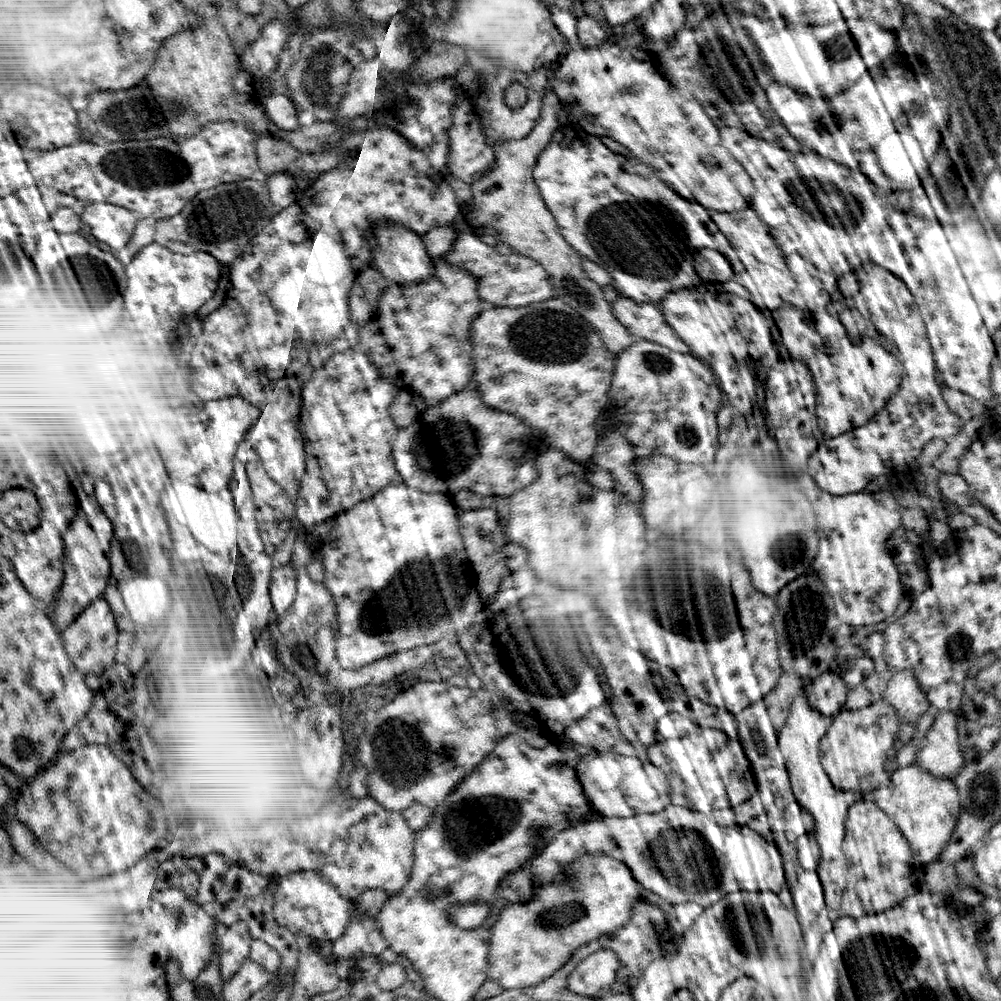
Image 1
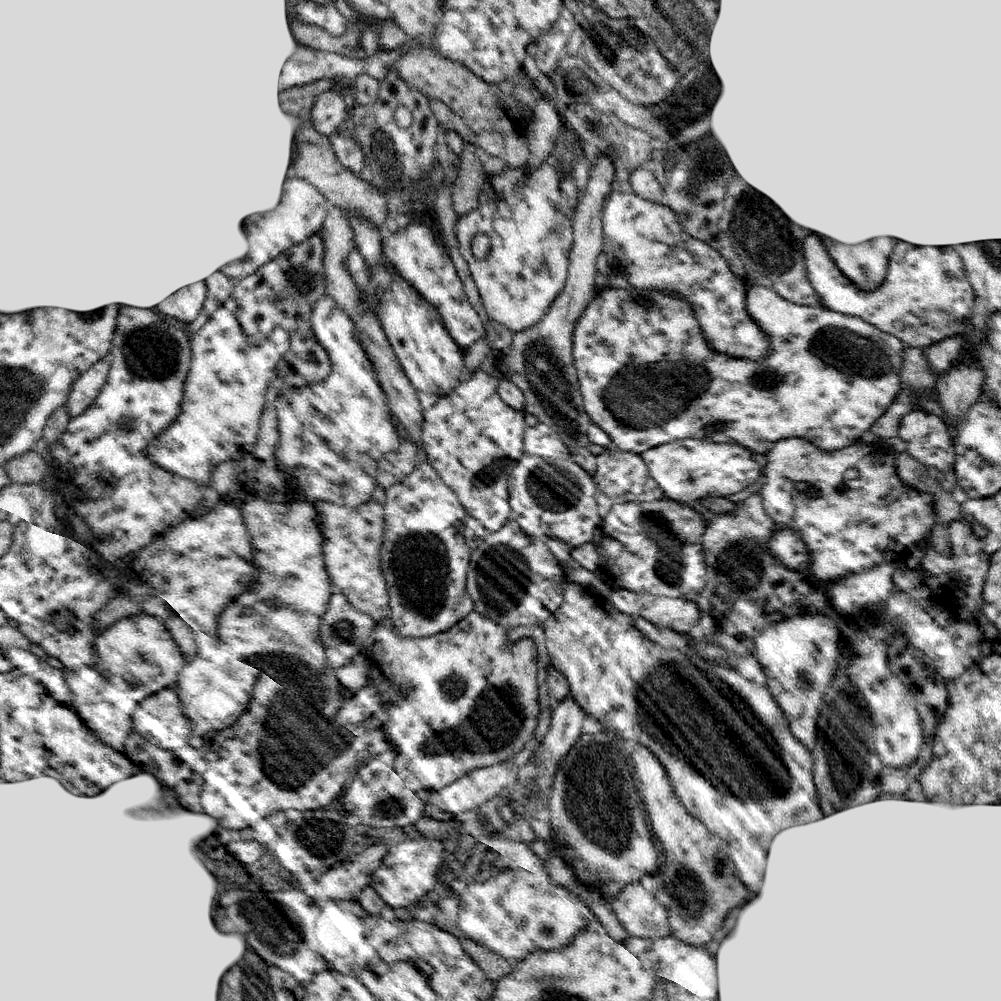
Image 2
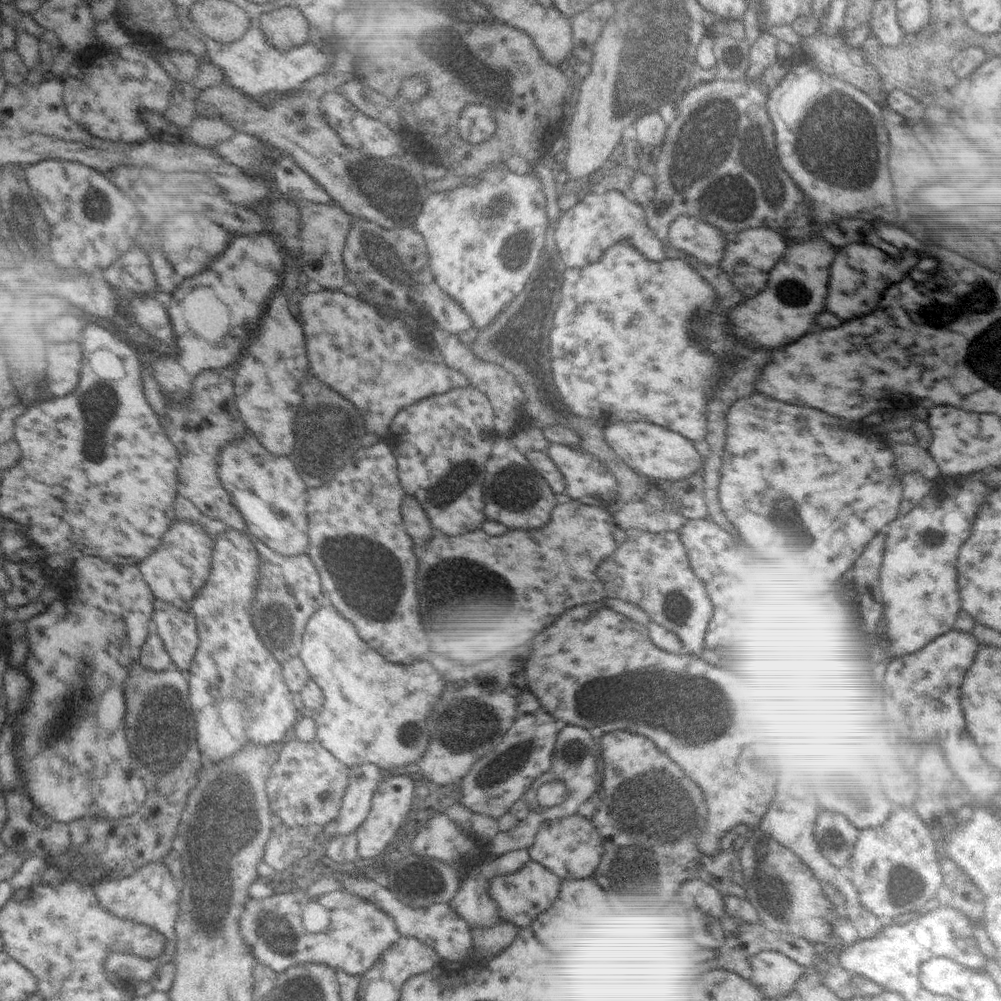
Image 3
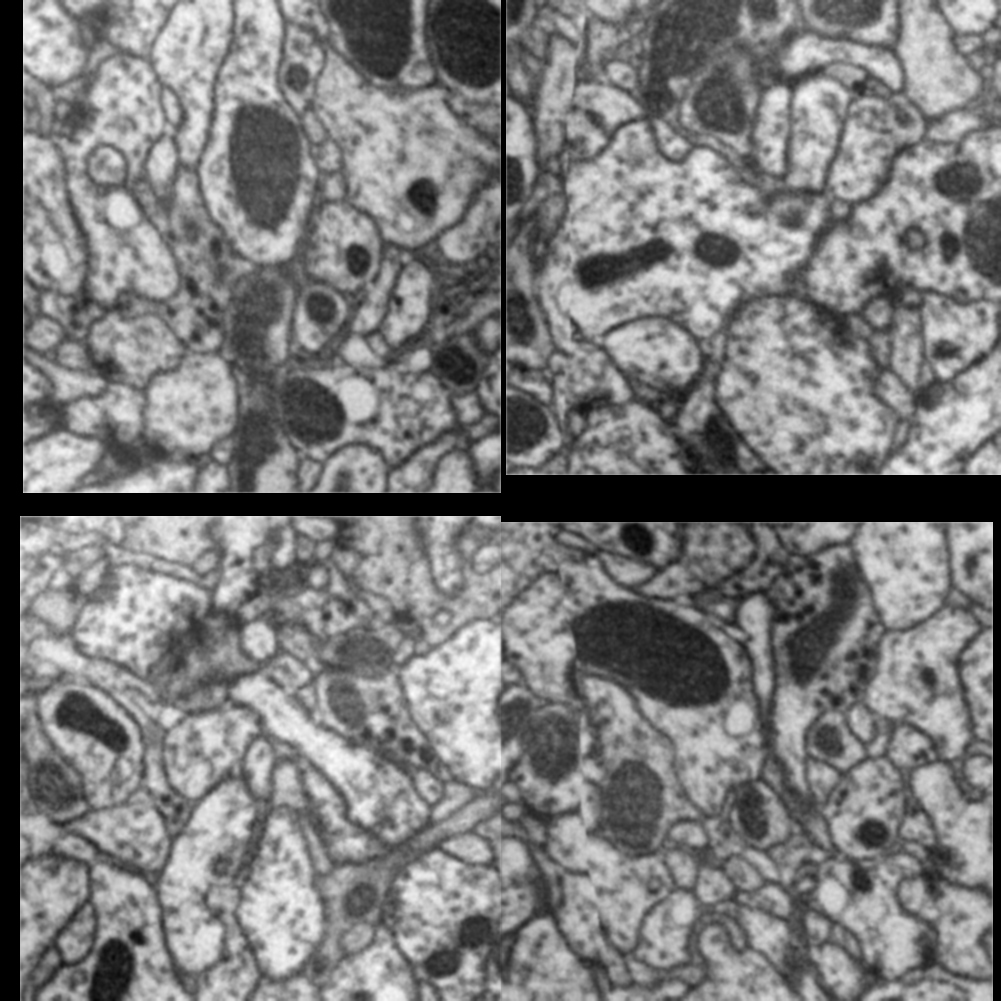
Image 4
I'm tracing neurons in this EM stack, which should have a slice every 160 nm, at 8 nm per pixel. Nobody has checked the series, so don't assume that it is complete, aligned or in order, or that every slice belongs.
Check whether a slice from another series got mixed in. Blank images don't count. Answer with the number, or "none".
none

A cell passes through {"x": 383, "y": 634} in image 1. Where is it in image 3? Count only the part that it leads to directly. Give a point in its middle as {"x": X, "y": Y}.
{"x": 375, "y": 709}

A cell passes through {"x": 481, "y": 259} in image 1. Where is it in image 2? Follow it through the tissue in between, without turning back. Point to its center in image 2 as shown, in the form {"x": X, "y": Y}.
{"x": 543, "y": 442}

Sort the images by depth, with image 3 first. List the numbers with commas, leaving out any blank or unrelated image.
3, 4, 2, 1

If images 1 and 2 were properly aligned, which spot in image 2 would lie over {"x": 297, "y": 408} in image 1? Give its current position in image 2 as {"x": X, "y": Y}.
{"x": 384, "y": 544}

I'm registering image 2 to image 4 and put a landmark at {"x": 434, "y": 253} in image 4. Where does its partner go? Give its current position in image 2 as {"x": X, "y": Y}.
{"x": 441, "y": 791}

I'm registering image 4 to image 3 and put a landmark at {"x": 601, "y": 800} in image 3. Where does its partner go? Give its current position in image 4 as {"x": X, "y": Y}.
{"x": 594, "y": 745}

